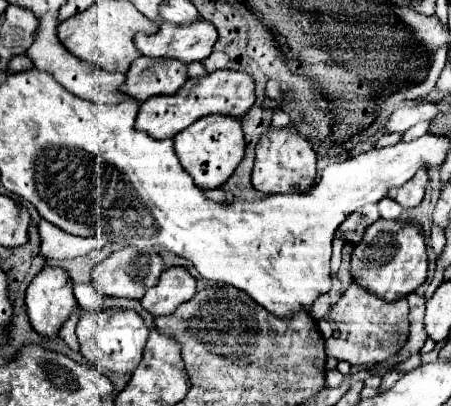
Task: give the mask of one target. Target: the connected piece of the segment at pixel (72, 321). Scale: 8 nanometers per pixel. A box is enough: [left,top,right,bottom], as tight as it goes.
[59,314,79,350]

